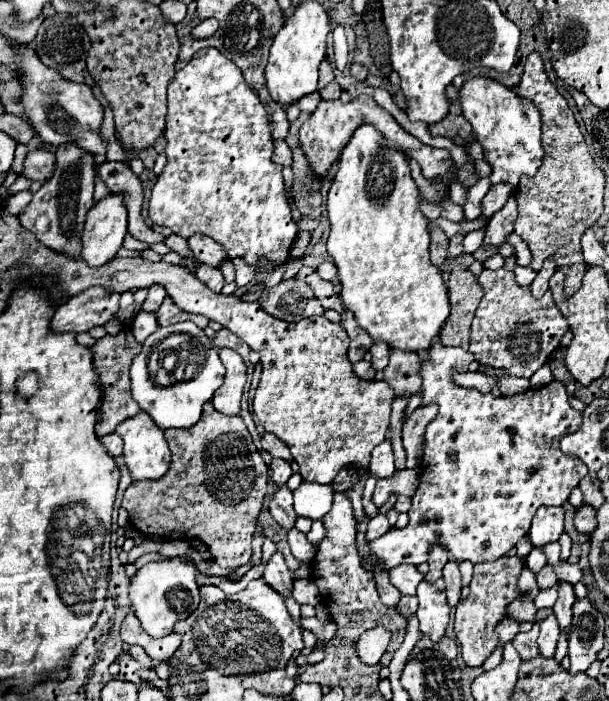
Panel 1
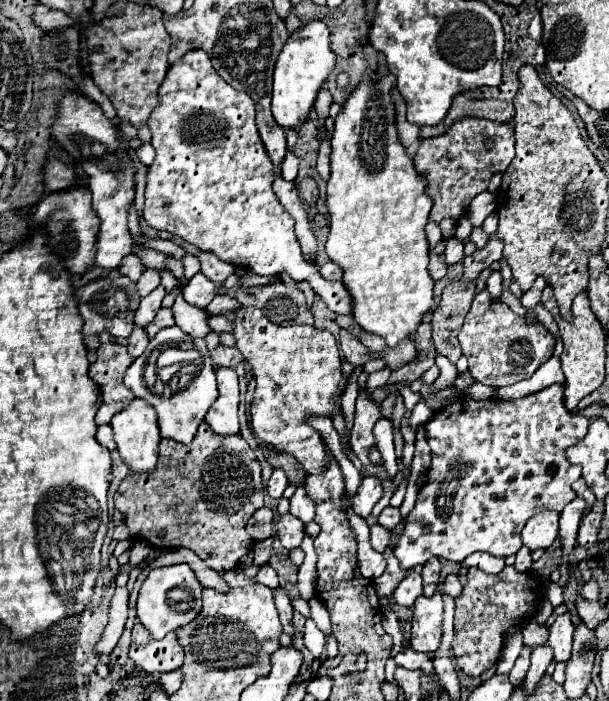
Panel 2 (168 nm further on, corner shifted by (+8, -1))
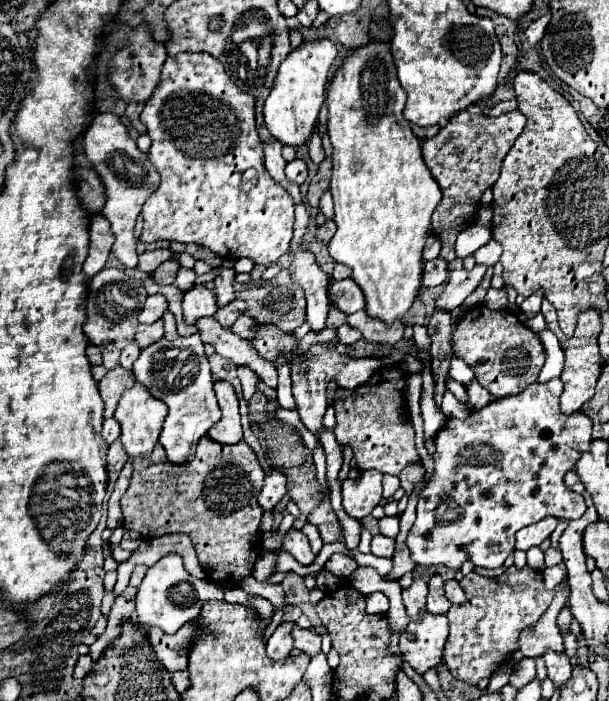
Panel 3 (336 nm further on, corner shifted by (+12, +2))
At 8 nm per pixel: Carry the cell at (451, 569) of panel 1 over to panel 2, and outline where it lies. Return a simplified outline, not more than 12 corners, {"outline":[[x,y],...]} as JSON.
{"outline":[[456,574],[444,582],[444,592],[452,598],[462,594],[462,584]]}

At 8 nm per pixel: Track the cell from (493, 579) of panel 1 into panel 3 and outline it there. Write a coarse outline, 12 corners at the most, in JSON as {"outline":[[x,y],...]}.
{"outline":[[470,571],[444,663],[478,685],[548,609],[542,573]]}

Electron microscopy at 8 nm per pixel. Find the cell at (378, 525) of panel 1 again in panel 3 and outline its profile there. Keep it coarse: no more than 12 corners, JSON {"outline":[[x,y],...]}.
{"outline":[[382,533],[372,537],[372,553],[392,557],[394,539]]}

